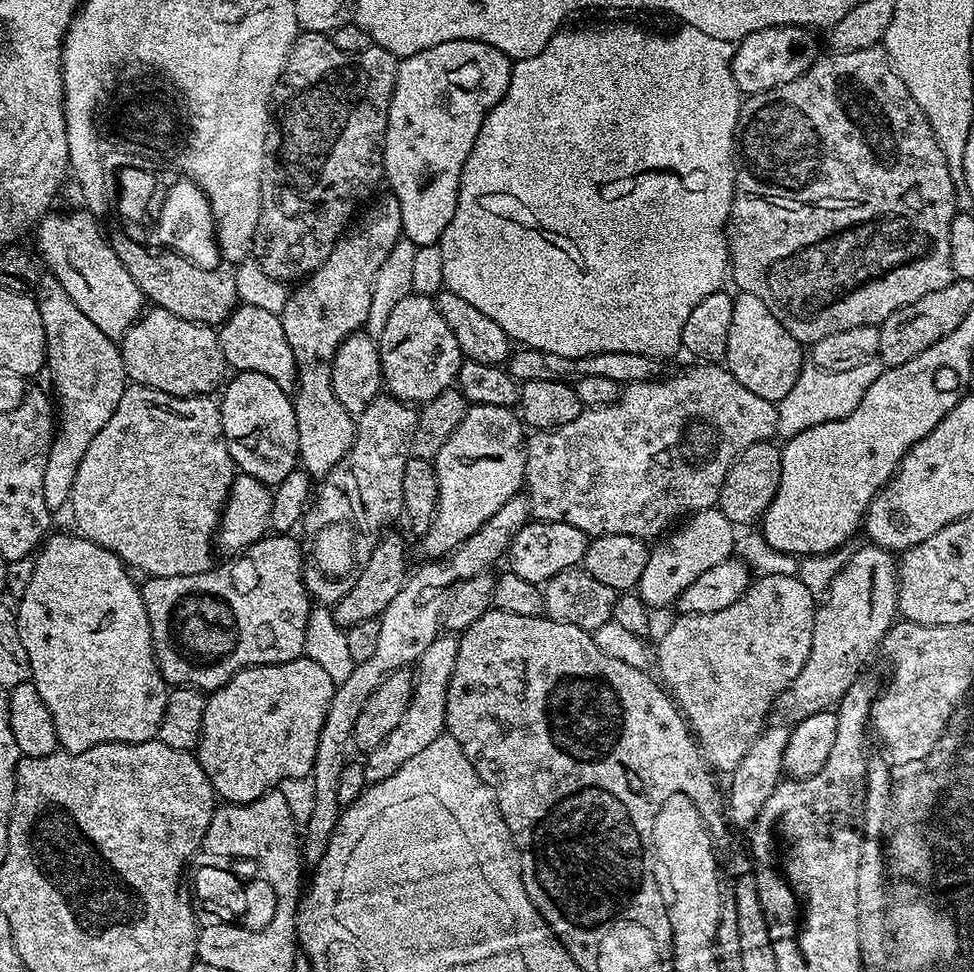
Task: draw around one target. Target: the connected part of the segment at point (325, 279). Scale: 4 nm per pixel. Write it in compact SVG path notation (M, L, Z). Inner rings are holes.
M385 192L375 200L371 201L372 215L359 215L359 224L353 223L341 236L343 246L330 250L326 262L322 262L322 266L318 266L307 279L289 291L286 306L278 313L282 330L286 330L286 342L290 342L290 350L294 350L296 359L294 403L298 422L299 463L303 471L313 478L328 476L330 470L334 470L334 466L338 466L338 462L342 462L342 458L352 449L356 420L345 410L342 402L334 398L332 360L340 343L365 327L375 272L403 235L401 206L396 196ZM360 236L392 236L393 244L387 244L386 248L380 248L378 244L376 250L366 250L366 244L360 244Z

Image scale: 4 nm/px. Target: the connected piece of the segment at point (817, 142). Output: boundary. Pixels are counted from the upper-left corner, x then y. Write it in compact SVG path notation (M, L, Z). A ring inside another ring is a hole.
M877 46L864 50L850 50L849 52L829 51L827 55L817 58L810 66L810 70L806 70L801 76L794 78L794 82L782 82L782 86L774 86L774 90L766 90L748 96L741 103L740 113L736 119L736 144L738 145L738 159L734 164L736 186L732 193L732 215L728 217L726 225L731 283L733 280L740 292L749 292L754 294L754 298L762 298L762 302L766 302L770 314L774 314L774 318L778 318L778 322L782 322L782 326L786 326L788 333L804 346L817 344L822 338L826 338L826 334L838 334L842 330L850 330L854 326L866 326L867 324L879 326L884 323L886 318L890 318L890 314L894 314L894 310L898 310L910 302L918 302L918 298L922 298L934 290L942 290L942 286L952 283L954 279L950 266L950 222L958 211L958 205L956 205L958 189L950 178L950 166L946 166L946 154L942 154L942 146L938 146L938 138L934 138L934 130L930 126L926 114L922 114L922 106L918 106L918 102L914 102L910 90L906 90L906 82L902 82L902 78L898 78L898 74L883 47Z

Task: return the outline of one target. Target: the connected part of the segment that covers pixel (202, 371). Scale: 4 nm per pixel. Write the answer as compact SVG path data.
M153 307L145 311L123 336L119 350L129 381L144 384L147 388L157 388L171 396L208 396L216 387L217 391L225 379L226 365L217 329L207 324L195 324L186 318L178 318L178 314L170 314L170 310Z

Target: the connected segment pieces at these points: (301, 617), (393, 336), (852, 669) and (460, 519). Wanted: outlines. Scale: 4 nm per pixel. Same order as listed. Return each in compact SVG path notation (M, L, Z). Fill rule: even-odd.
M268 534L258 543L251 544L243 554L232 558L229 564L217 563L207 572L199 572L193 576L154 576L145 579L145 584L139 585L140 597L146 606L146 618L150 622L152 649L156 652L156 665L160 667L165 684L199 688L205 693L211 694L226 682L230 682L230 678L244 668L254 668L257 664L285 664L291 660L299 660L304 656L304 639L306 638L306 622L310 611L310 597L308 588L304 584L302 544L299 539L295 540L294 537L295 535L292 534Z
M411 294L403 298L391 311L378 347L383 387L387 395L396 400L419 406L455 385L462 353L458 338L454 338L450 326L446 326L446 318L438 314L431 295Z
M871 542L865 543L865 548L856 548L849 561L830 582L828 589L823 593L822 603L816 609L814 618L814 638L810 646L810 654L806 666L794 678L794 682L783 693L784 712L792 722L801 716L809 716L815 712L823 712L839 705L844 699L846 690L865 671L864 663L872 651L879 649L884 642L884 636L897 623L898 609L896 607L896 565L893 553L887 548L879 548Z
M473 404L462 418L458 430L446 438L446 446L435 458L438 478L438 506L436 517L428 533L422 538L425 557L439 558L460 547L460 543L474 534L510 498L525 487L524 450L526 428L519 415L506 406Z

